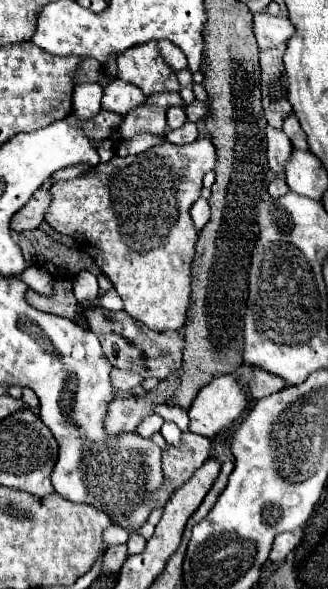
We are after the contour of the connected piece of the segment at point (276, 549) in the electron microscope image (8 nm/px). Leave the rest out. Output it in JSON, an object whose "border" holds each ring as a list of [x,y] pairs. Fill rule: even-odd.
{"border":[[[292,532],[278,534],[278,536],[274,538],[272,550],[270,550],[270,560],[272,560],[272,562],[282,562],[282,560],[288,556],[288,552],[292,552],[298,544],[300,544],[300,538],[296,538]]]}

